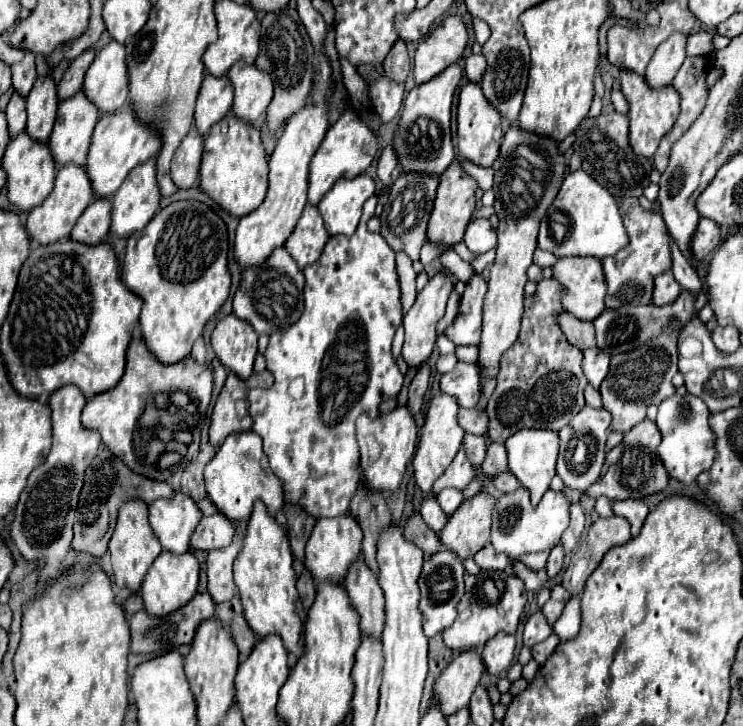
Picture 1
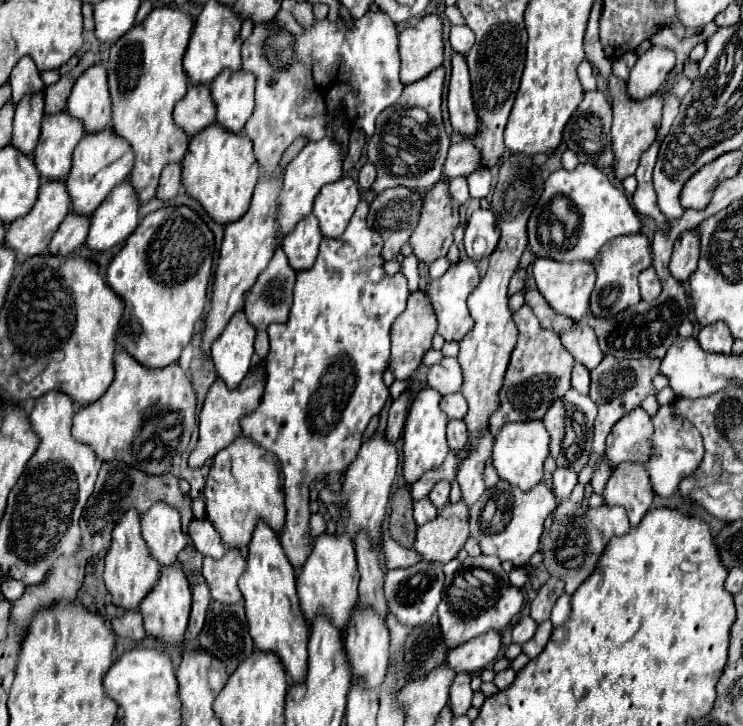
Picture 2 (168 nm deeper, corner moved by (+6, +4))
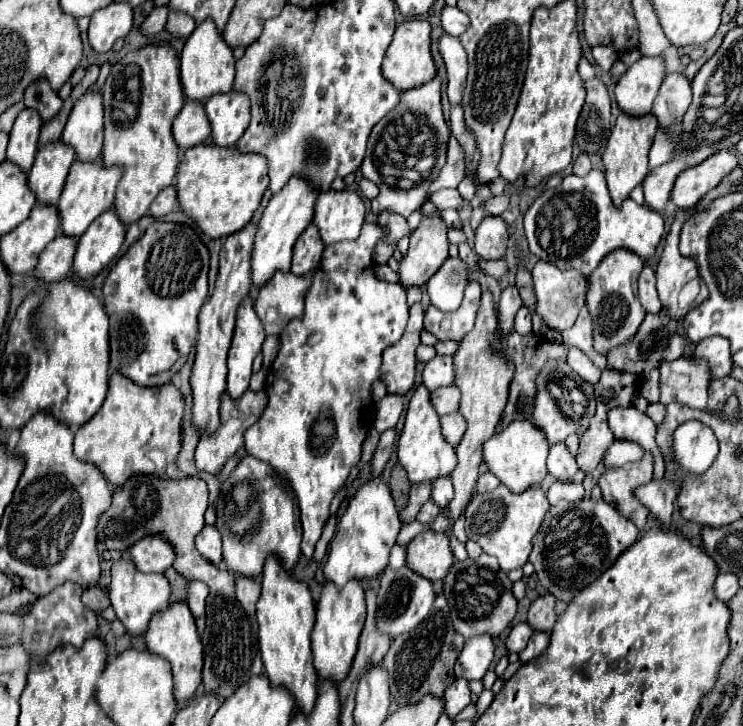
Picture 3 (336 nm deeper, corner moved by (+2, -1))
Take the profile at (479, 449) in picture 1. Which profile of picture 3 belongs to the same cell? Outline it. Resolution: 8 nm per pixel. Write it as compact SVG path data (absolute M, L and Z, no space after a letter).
M450 413L450 415L442 415L440 417L440 425L442 425L442 435L444 439L452 445L458 447L462 435L464 435L464 417L460 413Z

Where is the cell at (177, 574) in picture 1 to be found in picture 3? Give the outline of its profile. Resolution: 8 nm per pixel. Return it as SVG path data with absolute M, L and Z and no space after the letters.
M172 603L172 607L168 607L168 611L164 611L164 615L156 615L156 619L152 619L152 623L148 625L144 641L146 641L146 647L150 653L154 653L170 663L176 701L180 705L188 703L202 683L202 643L196 633L196 623L192 619L192 613L188 611L188 605Z

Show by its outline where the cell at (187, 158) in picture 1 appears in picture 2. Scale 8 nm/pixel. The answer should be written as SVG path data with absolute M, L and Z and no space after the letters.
M172 162L162 170L156 196L162 200L170 200L178 194L180 188L182 188L182 166L178 162Z

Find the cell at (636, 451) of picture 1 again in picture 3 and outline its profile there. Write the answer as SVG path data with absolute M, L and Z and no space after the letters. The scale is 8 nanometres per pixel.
M614 407L608 413L608 421L616 439L642 443L642 447L658 447L654 441L656 425L646 413L638 411L636 407Z

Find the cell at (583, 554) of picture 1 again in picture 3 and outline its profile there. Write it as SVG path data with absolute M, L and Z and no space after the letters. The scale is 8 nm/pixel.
M582 497L578 503L558 501L552 505L540 525L540 531L532 539L530 563L536 569L540 583L560 601L572 601L584 587L596 581L622 551L626 551L638 539L638 529L628 523L614 505L606 501L592 501Z

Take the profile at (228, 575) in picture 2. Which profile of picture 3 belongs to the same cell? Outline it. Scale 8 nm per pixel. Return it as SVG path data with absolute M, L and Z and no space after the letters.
M242 577L236 581L236 597L238 601L242 603L242 607L248 611L248 613L254 613L256 611L256 601L260 597L260 587L258 587L258 581L256 579L248 579L248 577Z

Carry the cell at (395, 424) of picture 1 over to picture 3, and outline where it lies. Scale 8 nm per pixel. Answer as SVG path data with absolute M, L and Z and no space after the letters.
M380 477L368 481L352 497L346 513L338 521L338 533L334 535L334 545L330 543L328 559L324 563L326 581L334 583L336 589L342 589L350 579L370 581L378 577L388 565L390 549L396 543L396 535L402 527L390 489L382 483Z

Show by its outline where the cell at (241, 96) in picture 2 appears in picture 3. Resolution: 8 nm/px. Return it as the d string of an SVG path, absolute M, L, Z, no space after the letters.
M230 91L228 95L214 95L204 103L204 109L212 127L212 143L218 147L234 147L244 133L244 127L248 127L248 97L236 91Z

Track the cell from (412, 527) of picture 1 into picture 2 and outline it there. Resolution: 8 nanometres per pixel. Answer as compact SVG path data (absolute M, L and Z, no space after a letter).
M406 486L398 488L392 496L390 512L390 536L404 548L412 548L416 540L418 524L412 518L412 496Z

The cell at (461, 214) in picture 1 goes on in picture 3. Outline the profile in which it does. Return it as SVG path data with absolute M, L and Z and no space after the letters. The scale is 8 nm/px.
M440 215L432 219L422 219L420 227L410 235L410 247L400 261L400 285L404 289L422 287L436 273L436 267L448 257L446 223Z

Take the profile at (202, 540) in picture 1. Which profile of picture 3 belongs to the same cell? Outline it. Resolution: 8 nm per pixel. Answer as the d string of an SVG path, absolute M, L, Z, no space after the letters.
M206 525L196 537L196 549L204 559L208 559L214 565L220 565L222 563L222 537L218 529Z

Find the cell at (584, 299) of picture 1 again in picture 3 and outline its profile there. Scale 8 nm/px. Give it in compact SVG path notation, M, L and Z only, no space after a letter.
M538 261L532 269L532 281L536 295L534 311L540 315L544 325L548 325L554 331L564 331L572 327L580 307L584 307L586 303L586 277L582 277L580 271L562 271L548 261Z

